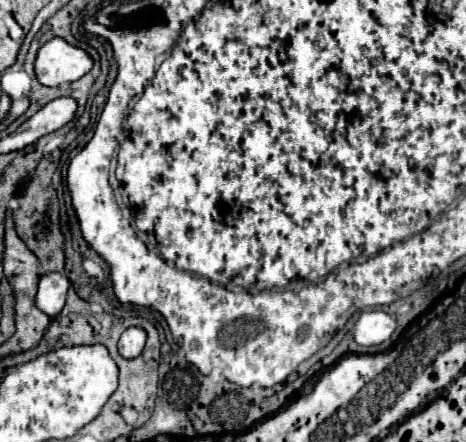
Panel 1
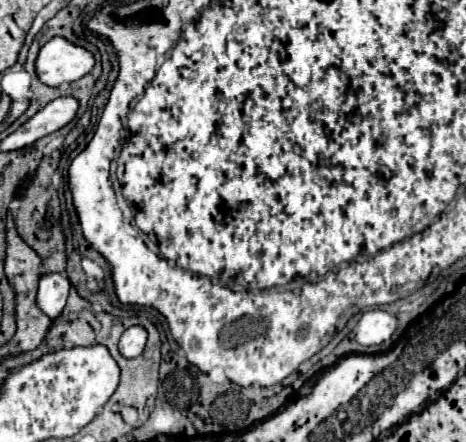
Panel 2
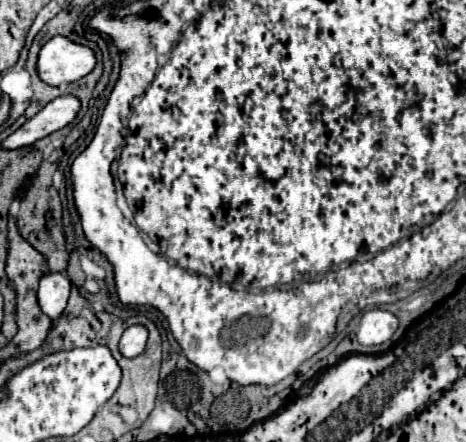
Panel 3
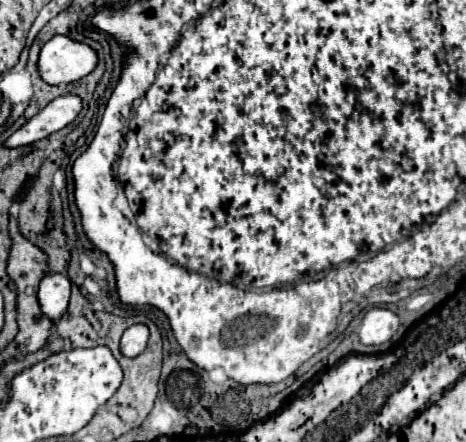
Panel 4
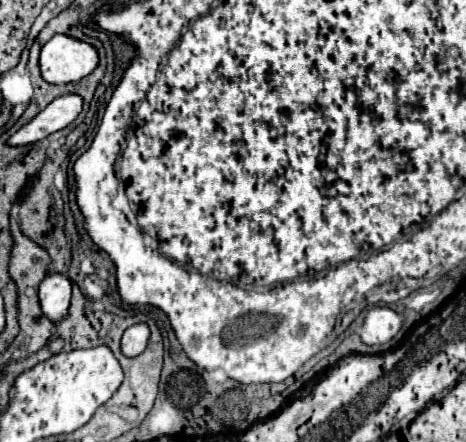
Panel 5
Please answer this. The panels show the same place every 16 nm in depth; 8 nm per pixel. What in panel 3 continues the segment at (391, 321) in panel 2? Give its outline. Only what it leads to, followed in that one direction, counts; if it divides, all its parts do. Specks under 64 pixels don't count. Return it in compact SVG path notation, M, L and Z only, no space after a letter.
M372 308L362 316L362 322L358 328L358 340L364 346L384 344L398 330L398 324L400 320L396 314L382 308Z

